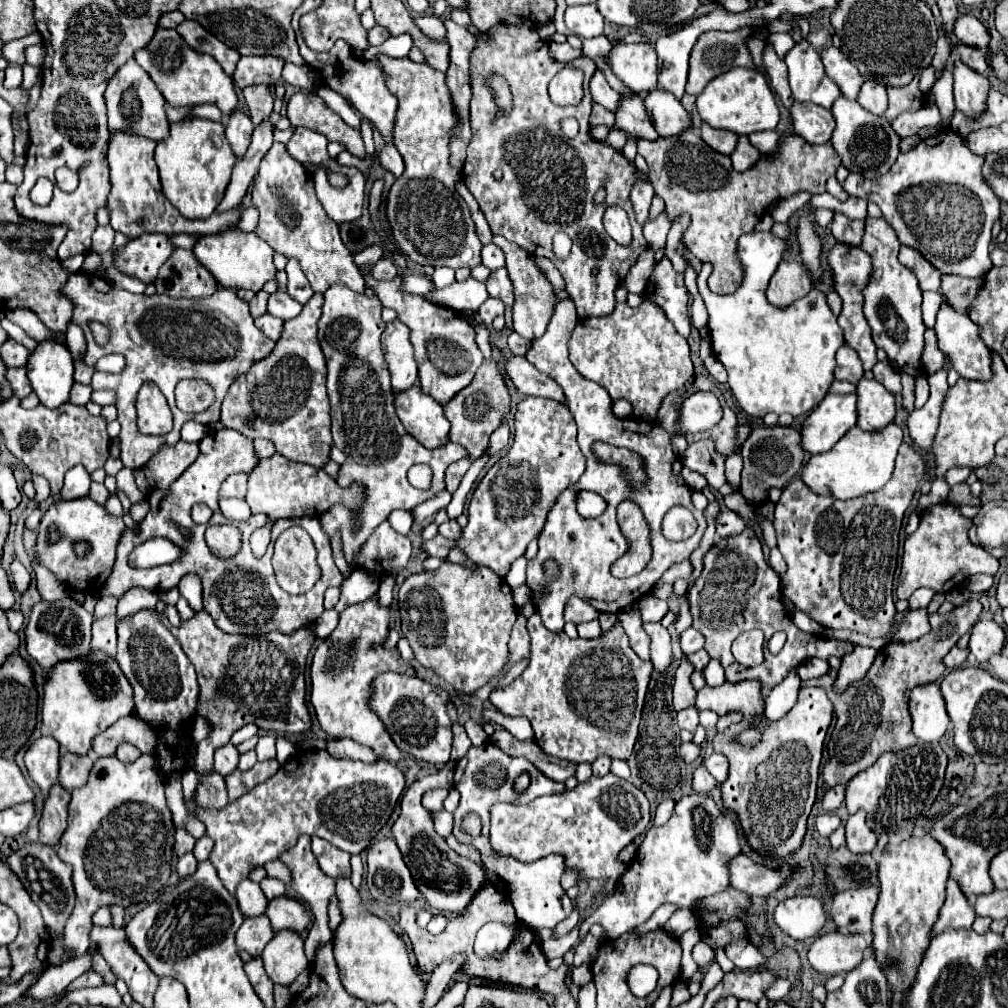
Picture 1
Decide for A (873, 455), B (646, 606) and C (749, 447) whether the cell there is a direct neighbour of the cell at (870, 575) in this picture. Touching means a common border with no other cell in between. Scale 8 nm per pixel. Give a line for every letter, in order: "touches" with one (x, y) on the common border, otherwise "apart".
A: touches (857, 496)
B: apart
C: touches (790, 481)

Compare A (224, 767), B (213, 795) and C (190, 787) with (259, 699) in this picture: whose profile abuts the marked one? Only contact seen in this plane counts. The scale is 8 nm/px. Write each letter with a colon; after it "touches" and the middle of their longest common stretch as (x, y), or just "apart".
A: touches (214, 753)
B: touches (206, 776)
C: touches (196, 773)

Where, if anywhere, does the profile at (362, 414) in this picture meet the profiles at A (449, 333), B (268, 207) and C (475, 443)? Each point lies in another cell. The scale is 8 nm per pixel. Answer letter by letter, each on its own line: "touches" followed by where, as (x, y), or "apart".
A: touches (379, 300)
B: touches (346, 286)
C: touches (455, 461)

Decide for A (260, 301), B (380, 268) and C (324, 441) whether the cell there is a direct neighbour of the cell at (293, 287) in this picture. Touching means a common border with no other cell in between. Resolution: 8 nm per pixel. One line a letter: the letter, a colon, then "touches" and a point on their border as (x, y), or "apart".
A: apart
B: apart
C: touches (309, 300)

